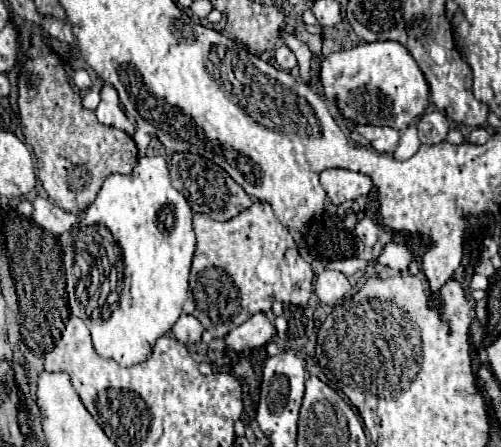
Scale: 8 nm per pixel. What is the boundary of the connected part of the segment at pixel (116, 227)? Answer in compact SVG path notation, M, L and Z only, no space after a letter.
M139 157L131 175L109 175L101 191L85 213L85 223L105 225L123 251L123 291L119 293L119 309L107 321L85 321L91 329L95 351L105 359L115 359L119 365L135 365L151 355L153 343L165 335L181 315L181 307L189 295L189 269L195 253L195 233L191 227L193 211L187 199L171 185L171 173L165 157Z

